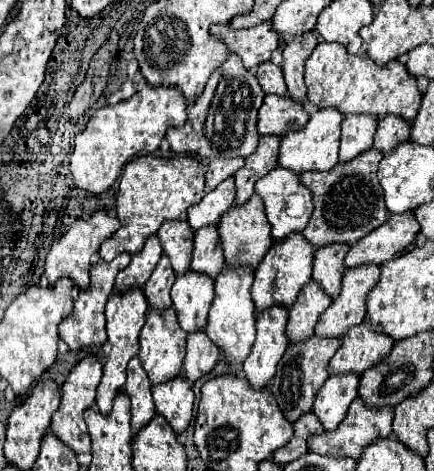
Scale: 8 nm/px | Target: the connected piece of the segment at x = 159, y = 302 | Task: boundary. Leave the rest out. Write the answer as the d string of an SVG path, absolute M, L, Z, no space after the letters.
M163 255L159 259L151 279L143 287L143 293L145 293L151 309L169 309L173 305L171 295L169 295L171 287L173 287L173 281L175 281L175 273L173 273L171 261L169 261L169 257Z

